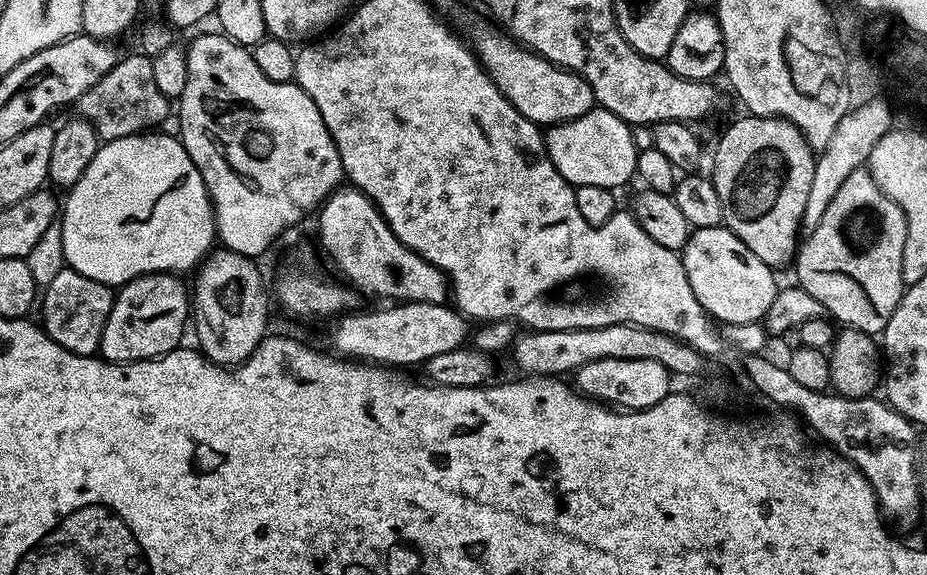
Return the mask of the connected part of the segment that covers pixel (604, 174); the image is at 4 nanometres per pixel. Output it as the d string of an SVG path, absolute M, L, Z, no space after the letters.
M593 106L582 118L551 125L544 137L548 161L576 188L602 186L620 190L628 179L635 177L637 150L632 137L633 125L615 116L610 110Z

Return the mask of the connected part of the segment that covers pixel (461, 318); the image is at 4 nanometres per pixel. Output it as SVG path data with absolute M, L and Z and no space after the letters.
M410 300L384 307L388 308L380 308L377 312L356 310L339 317L331 325L331 351L337 357L352 362L367 362L372 366L423 366L430 358L434 358L434 354L447 354L450 350L465 347L469 339L469 321L463 312L447 303L427 304Z

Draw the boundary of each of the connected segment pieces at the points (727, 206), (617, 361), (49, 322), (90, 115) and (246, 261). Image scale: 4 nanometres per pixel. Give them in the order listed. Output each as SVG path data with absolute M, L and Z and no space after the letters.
M744 114L741 120L736 120L724 133L720 136L720 141L716 144L716 153L712 156L712 172L710 171L710 179L714 182L714 190L718 190L718 199L722 201L722 221L723 227L731 230L738 239L743 242L750 250L754 250L754 254L758 254L758 258L762 258L762 262L766 262L768 267L776 270L779 264L784 264L793 259L798 251L798 239L801 235L800 219L806 210L806 198L810 195L810 181L814 178L814 166L816 165L816 156L814 150L806 142L806 138L799 132L795 126L788 120L782 120L779 116L754 116Z
M602 358L576 369L574 379L575 387L585 397L595 398L620 410L643 410L654 406L670 395L674 383L666 366L662 366L662 362L650 362L650 358Z
M64 266L61 269L61 272L53 274L48 289L42 292L42 327L50 338L54 338L54 342L58 342L58 346L79 356L97 355L102 342L102 330L112 309L113 289L102 282L94 282L94 278L78 274L73 268Z
M135 54L117 59L116 65L74 105L75 115L81 120L87 120L90 126L100 135L101 141L107 142L139 136L143 133L159 129L162 118L170 114L170 101L162 90L158 90L154 79L153 57Z
M216 250L205 259L202 267L195 273L196 289L193 287L190 292L190 324L194 329L196 327L196 340L199 351L207 356L209 360L213 360L215 364L221 366L235 366L243 364L245 360L249 360L253 354L256 353L256 347L264 341L265 336L269 335L270 328L268 328L268 296L270 300L270 292L264 289L264 276L260 273L260 268L255 259L251 256L243 256L237 252L229 252L227 250Z

